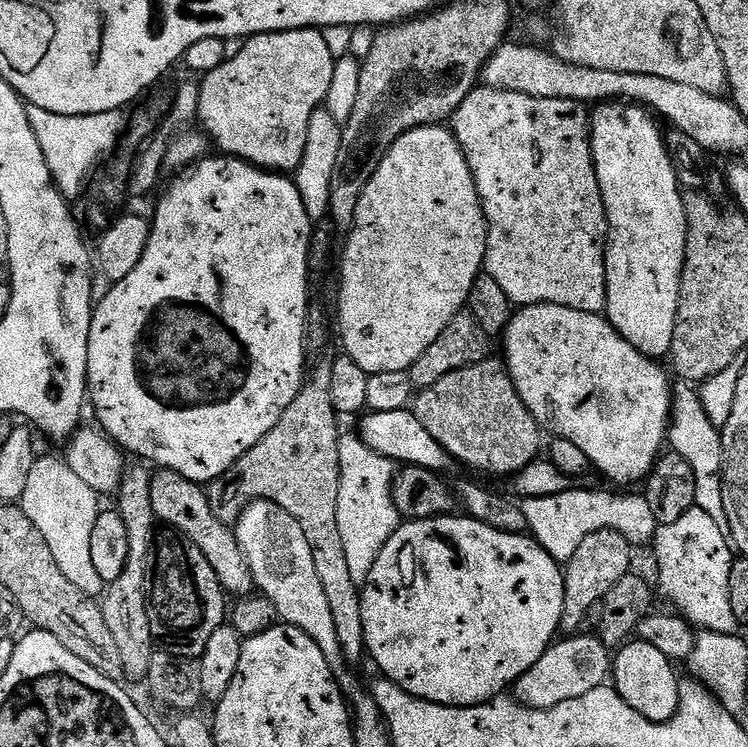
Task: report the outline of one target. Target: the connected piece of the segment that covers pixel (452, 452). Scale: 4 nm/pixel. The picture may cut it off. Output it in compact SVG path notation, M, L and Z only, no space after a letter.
M489 358L474 366L454 370L446 374L446 378L438 378L434 386L419 389L414 396L414 411L418 422L426 426L428 433L434 437L434 442L438 442L438 446L442 446L442 450L446 450L457 465L465 464L484 476L511 478L526 466L530 466L530 462L534 462L541 455L542 429L534 414L526 410L526 402L518 398L518 390L503 359Z

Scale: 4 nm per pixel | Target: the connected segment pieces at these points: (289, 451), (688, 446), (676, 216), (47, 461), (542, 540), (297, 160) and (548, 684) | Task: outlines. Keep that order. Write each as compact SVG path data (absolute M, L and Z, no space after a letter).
M320 358L316 369L300 388L298 398L286 406L286 414L278 418L274 430L255 444L226 474L207 485L210 510L226 525L235 525L248 504L255 500L272 500L306 534L310 550L314 554L314 566L318 570L318 582L326 594L334 618L334 630L338 630L338 642L342 642L342 654L349 665L365 659L364 631L362 630L361 585L354 582L346 563L346 549L342 547L342 534L338 534L338 486L340 485L340 459L338 446L342 429L334 402L330 402L330 370L332 360Z
M675 379L672 385L672 414L669 421L667 443L671 451L679 454L694 472L696 507L704 510L718 525L722 538L731 541L730 522L727 521L722 501L722 450L721 431L710 422L702 406L699 389L691 380Z
M604 102L599 105L590 116L592 130L592 157L594 158L594 170L598 174L598 186L602 190L602 202L606 206L608 215L608 246L604 249L604 265L606 266L606 298L608 307L606 319L618 330L634 350L638 350L643 356L664 358L671 353L674 342L674 322L680 305L680 283L682 282L682 270L684 269L684 255L686 254L686 214L684 213L685 193L676 176L672 165L672 155L668 147L664 145L665 133L660 132L657 117L648 108L631 102Z
M41 455L30 470L30 479L26 481L26 494L18 501L24 509L26 518L38 526L42 538L46 538L46 546L50 546L50 554L54 554L54 562L58 562L58 570L82 590L82 594L93 598L105 591L106 585L98 578L98 569L94 566L94 557L90 555L90 534L94 534L94 522L100 517L101 497L63 459L56 456Z
M600 490L570 491L557 496L524 500L524 517L528 519L531 535L558 562L574 558L578 546L598 530L615 530L626 537L632 533L632 500L628 496L603 496Z
M295 28L289 32L267 32L247 37L238 54L229 56L222 66L203 73L199 81L196 115L203 135L215 147L217 144L220 147L217 149L225 156L236 156L269 172L295 173L302 162L302 154L306 154L306 130L310 130L310 118L328 99L336 61L337 57L332 56L326 46L323 31L314 28Z
M572 634L557 639L552 647L518 678L514 685L514 698L520 704L534 710L546 710L558 706L558 702L570 702L570 698L582 698L590 690L605 687L608 671L613 671L614 656L596 634Z

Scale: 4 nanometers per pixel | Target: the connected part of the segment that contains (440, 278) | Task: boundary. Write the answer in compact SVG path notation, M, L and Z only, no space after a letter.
M431 124L430 126L422 126L410 130L406 134L402 134L395 142L394 146L390 146L390 150L386 154L386 158L382 158L382 162L378 166L378 170L374 170L374 174L370 178L370 182L366 182L366 190L362 190L362 198L356 207L356 217L352 223L350 231L347 233L348 245L344 248L344 261L340 264L340 340L344 343L343 351L350 357L354 358L354 362L358 362L358 366L362 366L362 370L366 370L369 376L374 374L386 374L386 370L398 370L399 372L408 372L414 366L414 362L418 362L418 358L422 358L422 354L426 354L426 349L437 340L438 334L442 334L442 330L446 330L446 326L450 326L450 322L458 313L465 311L468 295L470 294L470 286L474 286L474 278L478 278L484 266L484 255L486 254L486 242L488 241L488 223L484 217L484 204L480 201L478 194L478 186L474 182L474 174L470 170L470 166L464 157L464 151L460 149L459 142L447 127L439 124Z

